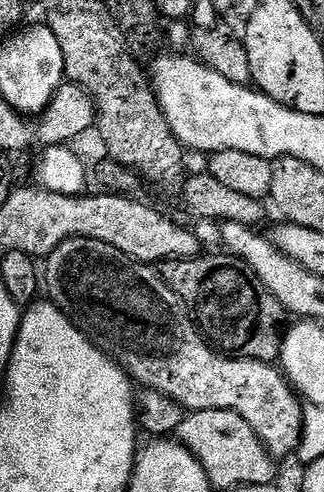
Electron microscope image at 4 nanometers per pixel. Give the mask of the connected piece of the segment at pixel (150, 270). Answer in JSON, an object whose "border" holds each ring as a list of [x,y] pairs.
{"border":[[[69,237],[60,247],[52,250],[49,257],[44,261],[44,289],[48,292],[49,300],[53,301],[94,344],[99,345],[104,352],[114,358],[131,378],[139,386],[147,389],[155,389],[164,395],[168,395],[176,403],[180,403],[183,409],[187,411],[208,411],[209,409],[228,409],[236,411],[256,431],[256,435],[264,443],[264,447],[270,452],[270,456],[275,459],[281,459],[289,455],[297,454],[298,444],[302,439],[302,414],[303,402],[293,385],[286,380],[281,368],[275,367],[268,361],[245,361],[243,357],[227,357],[215,351],[208,344],[205,336],[200,332],[197,325],[194,324],[189,313],[186,312],[186,306],[181,299],[164,283],[164,279],[159,275],[157,268],[153,264],[144,261],[133,261],[124,251],[116,251],[116,247],[108,247],[108,243],[100,243],[100,239],[88,239],[87,237]]]}

